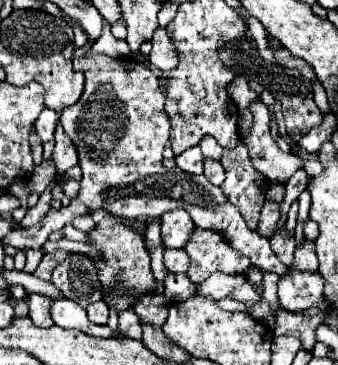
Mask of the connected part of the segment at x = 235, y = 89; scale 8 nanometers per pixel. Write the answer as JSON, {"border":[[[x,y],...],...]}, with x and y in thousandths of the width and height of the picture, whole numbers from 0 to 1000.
{"border":[[[716,208],[692,214],[692,230],[680,230],[680,263],[692,274],[692,285],[704,285],[710,301],[728,301],[740,296],[746,279],[763,279],[769,274],[769,258],[751,252],[734,230],[734,219],[722,219]]]}

